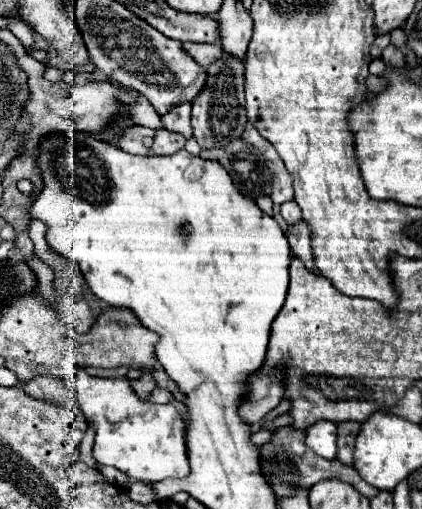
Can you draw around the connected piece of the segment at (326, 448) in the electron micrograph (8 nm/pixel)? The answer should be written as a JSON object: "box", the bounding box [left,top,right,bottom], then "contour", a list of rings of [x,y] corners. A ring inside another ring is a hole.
{"box":[306,422,336,458],"contour":[[[318,422],[306,430],[306,446],[320,454],[322,458],[336,458],[336,424],[334,422]]]}

